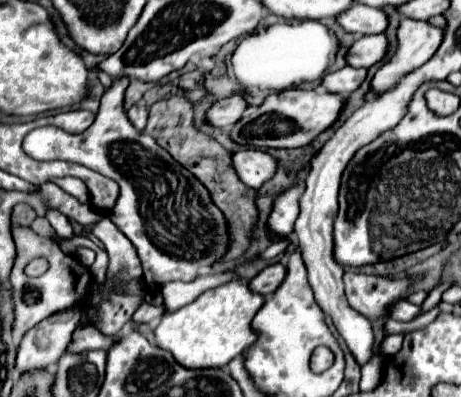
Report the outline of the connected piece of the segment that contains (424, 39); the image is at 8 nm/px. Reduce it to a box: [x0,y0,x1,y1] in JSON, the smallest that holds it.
[372,18,444,92]

